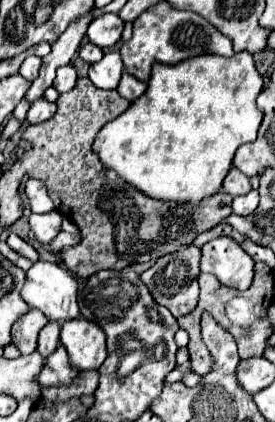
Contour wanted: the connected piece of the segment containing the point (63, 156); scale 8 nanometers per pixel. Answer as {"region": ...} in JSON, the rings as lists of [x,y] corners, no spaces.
{"region":[[[77,78],[75,88],[59,96],[55,116],[43,124],[27,126],[23,132],[23,138],[31,142],[31,150],[21,158],[27,176],[45,182],[53,204],[59,204],[57,210],[81,230],[81,244],[61,254],[67,268],[81,278],[99,270],[123,270],[131,264],[157,260],[179,246],[189,246],[199,232],[213,228],[231,214],[233,196],[225,192],[203,198],[197,204],[169,204],[143,196],[121,182],[115,172],[103,168],[91,144],[101,126],[127,108],[129,102],[117,90],[99,90],[89,78]]]}

